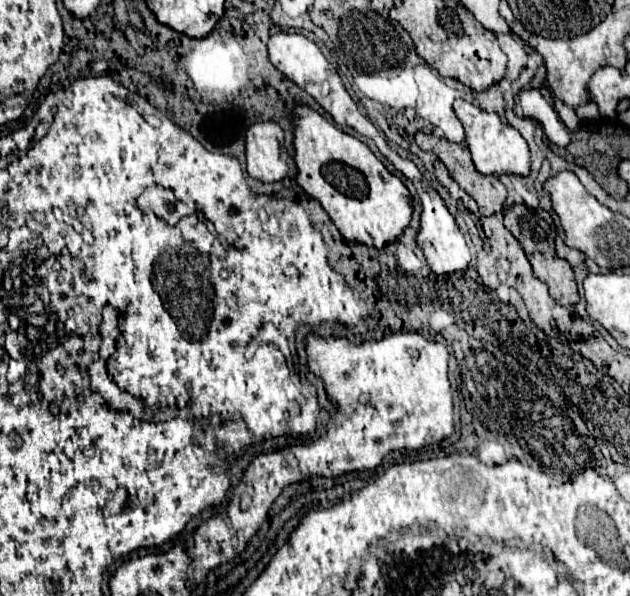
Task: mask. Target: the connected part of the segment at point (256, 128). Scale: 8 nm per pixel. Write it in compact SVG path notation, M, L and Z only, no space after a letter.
M272 121L254 123L246 131L246 169L250 177L264 183L284 179L288 165L280 139L284 139L284 133Z

